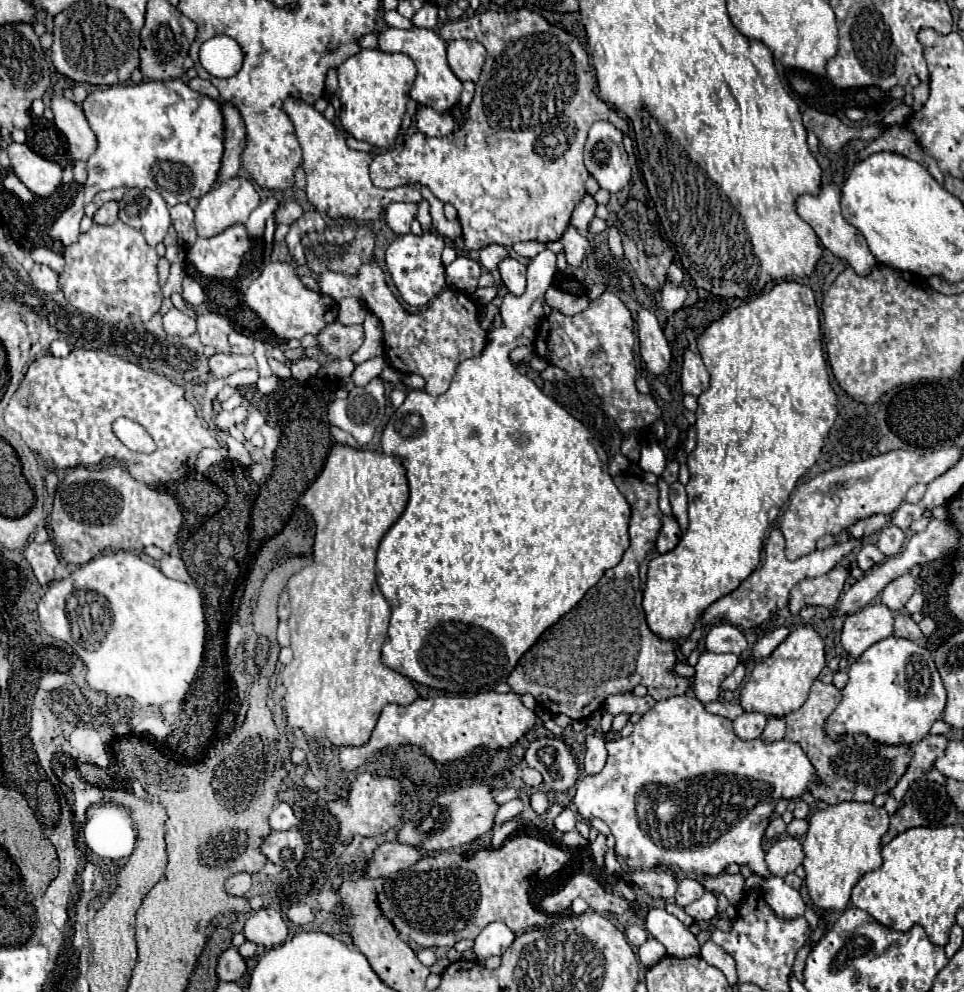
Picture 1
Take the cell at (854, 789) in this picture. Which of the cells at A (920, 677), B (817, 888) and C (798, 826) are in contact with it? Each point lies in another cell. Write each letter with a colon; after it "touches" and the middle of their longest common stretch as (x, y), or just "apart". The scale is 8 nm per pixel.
A: touches (855, 734)
B: touches (849, 801)
C: apart

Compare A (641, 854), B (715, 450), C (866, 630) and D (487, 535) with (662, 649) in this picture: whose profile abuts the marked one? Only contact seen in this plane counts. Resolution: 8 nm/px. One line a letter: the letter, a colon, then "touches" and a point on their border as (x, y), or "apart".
A: touches (672, 696)
B: touches (646, 620)
C: apart
D: touches (592, 586)

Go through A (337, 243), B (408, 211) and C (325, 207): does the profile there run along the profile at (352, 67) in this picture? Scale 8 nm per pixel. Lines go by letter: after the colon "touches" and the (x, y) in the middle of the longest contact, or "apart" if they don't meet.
A: apart
B: apart
C: touches (343, 129)

